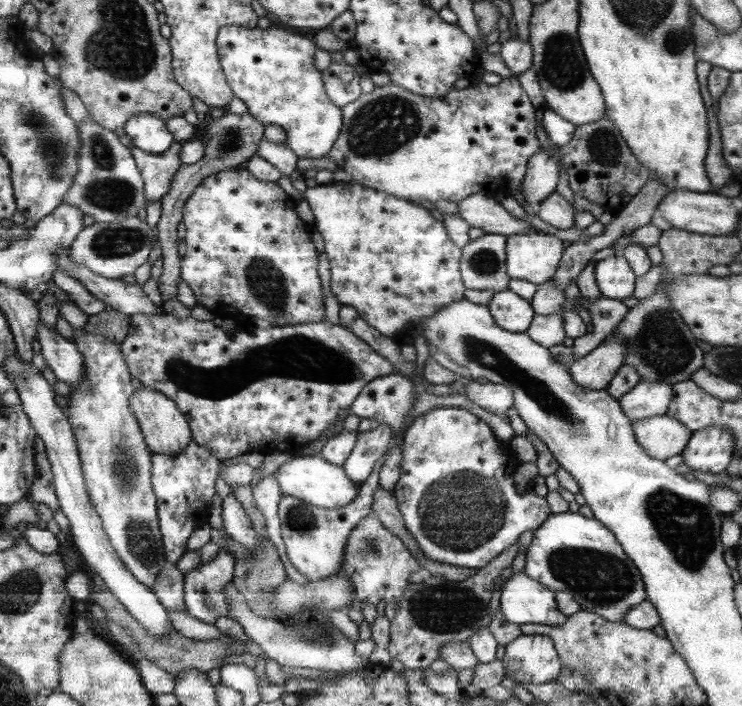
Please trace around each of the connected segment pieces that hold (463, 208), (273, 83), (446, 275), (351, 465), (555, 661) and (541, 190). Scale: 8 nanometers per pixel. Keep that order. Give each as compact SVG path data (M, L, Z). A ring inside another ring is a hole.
M476 193L467 196L458 204L459 215L470 226L482 228L484 233L508 237L533 230L532 225L527 221L510 215L494 196Z
M271 24L267 28L229 25L218 31L217 52L228 83L236 98L246 104L248 113L260 124L281 126L286 132L285 143L298 158L317 159L330 156L344 126L344 113L330 100L326 92L323 71L314 64L316 46L312 40L294 34L280 24Z
M356 181L330 182L307 187L303 194L315 218L315 228L322 234L325 252L331 266L331 288L341 305L353 306L359 317L382 336L394 339L399 334L412 332L415 324L423 324L439 310L453 302L464 300L460 258L462 250L424 207L418 208L406 200L374 188L366 188Z
M379 424L375 430L358 433L356 446L343 464L346 474L354 483L362 484L368 480L392 441L392 429L384 424Z
M523 635L505 646L505 674L520 683L552 683L564 664L551 636Z
M542 146L542 152L529 160L526 176L524 178L525 199L528 204L538 205L556 191L556 184L558 184L559 177L558 171L559 165L556 159L554 159L552 155L549 155L547 150Z

